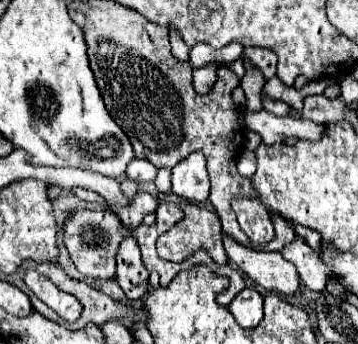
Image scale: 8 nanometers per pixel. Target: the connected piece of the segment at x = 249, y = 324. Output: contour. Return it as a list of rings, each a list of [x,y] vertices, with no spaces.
[[[244,288],[230,304],[230,312],[242,328],[256,328],[262,322],[262,296],[252,288]]]

